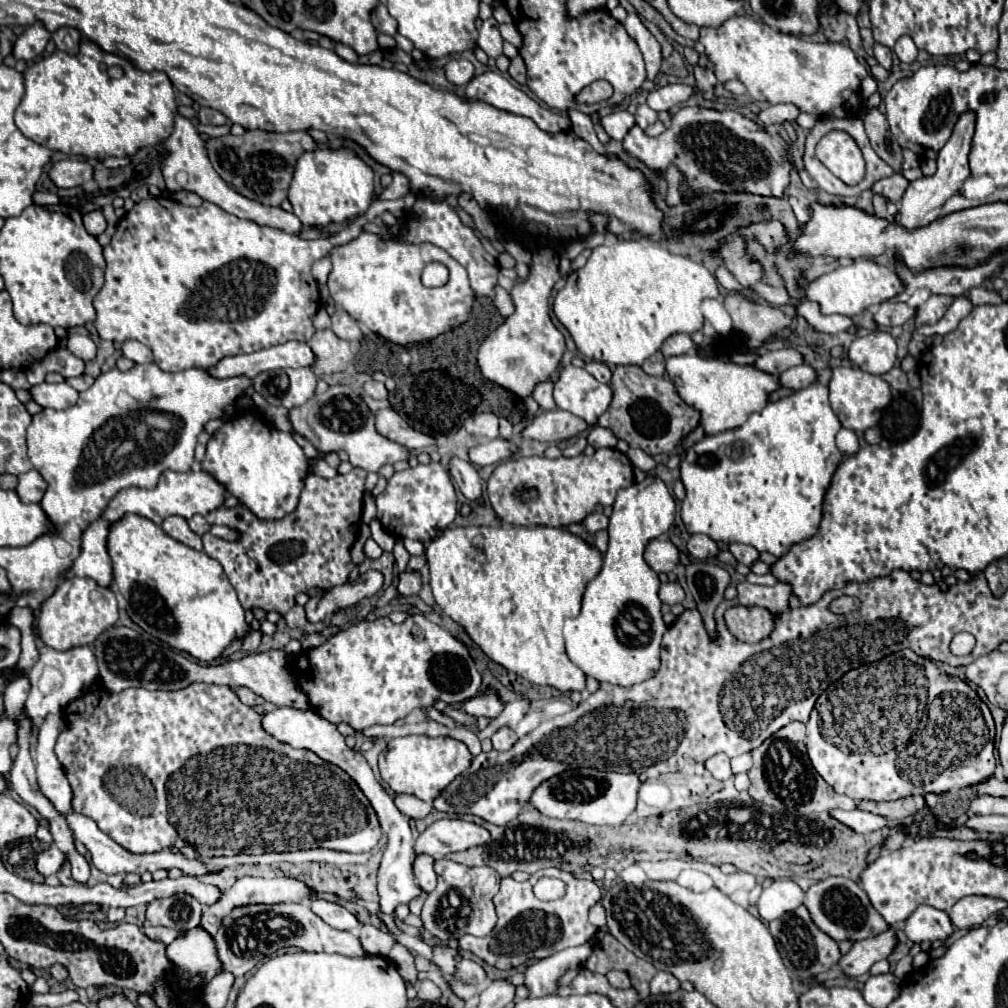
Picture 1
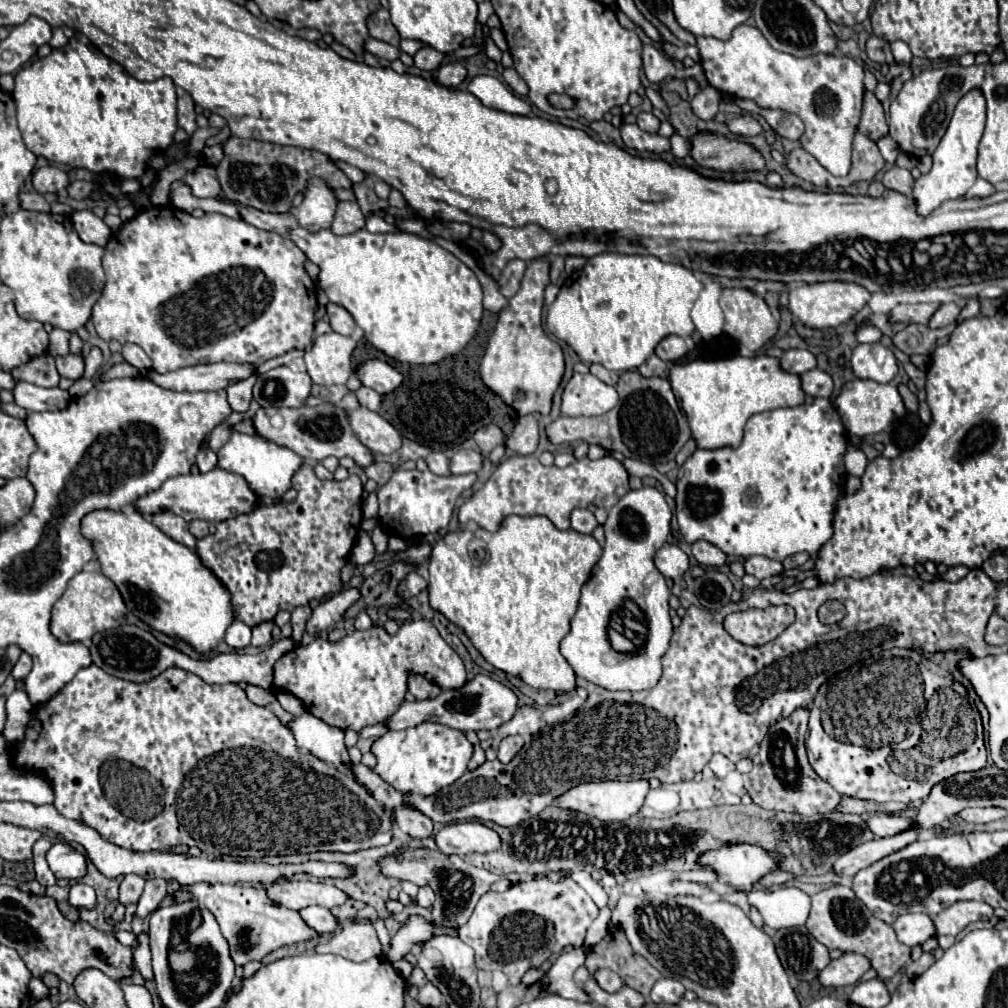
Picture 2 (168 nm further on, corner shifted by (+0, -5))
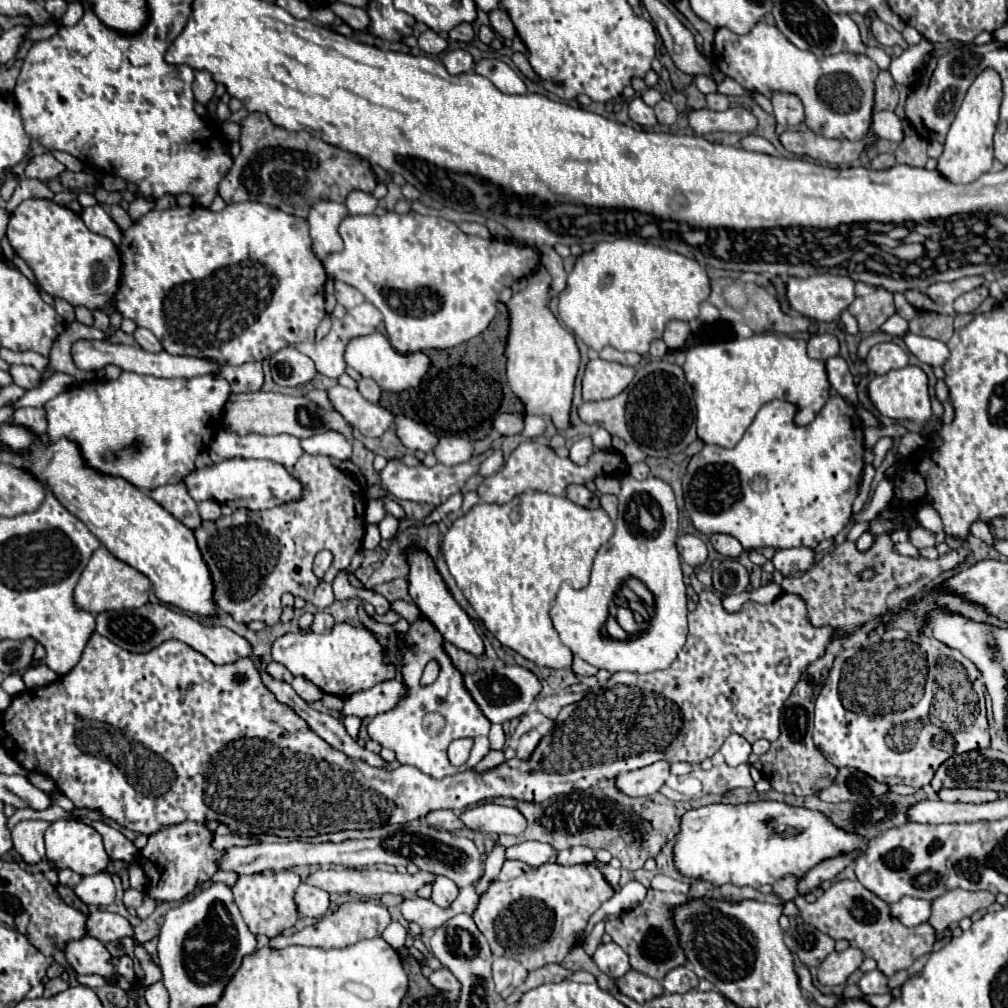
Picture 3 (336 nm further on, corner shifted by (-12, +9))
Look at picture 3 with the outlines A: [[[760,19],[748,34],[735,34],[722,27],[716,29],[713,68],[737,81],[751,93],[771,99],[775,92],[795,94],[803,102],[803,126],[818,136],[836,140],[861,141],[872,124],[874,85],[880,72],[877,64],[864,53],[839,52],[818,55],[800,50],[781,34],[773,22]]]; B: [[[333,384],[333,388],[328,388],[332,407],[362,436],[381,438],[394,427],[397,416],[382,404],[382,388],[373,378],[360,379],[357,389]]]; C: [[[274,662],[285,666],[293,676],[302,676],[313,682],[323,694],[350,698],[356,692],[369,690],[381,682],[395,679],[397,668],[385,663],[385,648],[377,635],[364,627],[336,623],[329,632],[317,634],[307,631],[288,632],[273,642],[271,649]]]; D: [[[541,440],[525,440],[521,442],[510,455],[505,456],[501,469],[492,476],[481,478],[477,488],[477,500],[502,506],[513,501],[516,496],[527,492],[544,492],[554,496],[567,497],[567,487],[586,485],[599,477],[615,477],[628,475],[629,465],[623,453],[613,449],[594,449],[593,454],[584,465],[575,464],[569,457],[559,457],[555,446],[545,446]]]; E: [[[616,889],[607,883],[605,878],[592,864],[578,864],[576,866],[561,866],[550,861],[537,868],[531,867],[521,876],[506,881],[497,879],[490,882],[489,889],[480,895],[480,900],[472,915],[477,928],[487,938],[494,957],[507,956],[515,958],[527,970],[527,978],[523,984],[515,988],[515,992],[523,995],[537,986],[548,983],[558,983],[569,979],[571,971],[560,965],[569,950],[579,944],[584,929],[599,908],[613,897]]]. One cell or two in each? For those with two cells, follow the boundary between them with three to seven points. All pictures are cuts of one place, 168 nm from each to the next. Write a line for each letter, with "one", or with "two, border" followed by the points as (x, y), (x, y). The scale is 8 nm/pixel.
A: one
B: two, border (357, 388), (367, 400), (375, 403), (380, 402)
C: one
D: one
E: two, border (559, 964), (551, 962), (531, 971)

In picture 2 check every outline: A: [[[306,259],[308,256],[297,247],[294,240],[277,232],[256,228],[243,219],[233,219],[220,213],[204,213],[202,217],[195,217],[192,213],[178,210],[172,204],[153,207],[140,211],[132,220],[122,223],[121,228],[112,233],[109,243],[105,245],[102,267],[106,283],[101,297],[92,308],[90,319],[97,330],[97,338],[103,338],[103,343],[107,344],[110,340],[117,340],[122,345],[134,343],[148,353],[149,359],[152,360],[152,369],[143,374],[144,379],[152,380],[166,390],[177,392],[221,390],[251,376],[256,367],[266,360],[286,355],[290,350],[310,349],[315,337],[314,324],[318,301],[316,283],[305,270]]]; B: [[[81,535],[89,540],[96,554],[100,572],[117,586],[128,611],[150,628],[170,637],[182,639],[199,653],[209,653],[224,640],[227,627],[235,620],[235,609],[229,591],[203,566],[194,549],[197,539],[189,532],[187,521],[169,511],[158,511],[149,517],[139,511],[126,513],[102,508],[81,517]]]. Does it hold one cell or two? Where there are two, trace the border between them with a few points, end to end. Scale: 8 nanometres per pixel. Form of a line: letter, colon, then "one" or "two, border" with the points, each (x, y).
A: two, border (255, 367), (248, 363), (216, 361), (212, 363), (198, 363), (162, 373), (151, 369)
B: two, border (148, 517), (164, 533), (193, 550)

